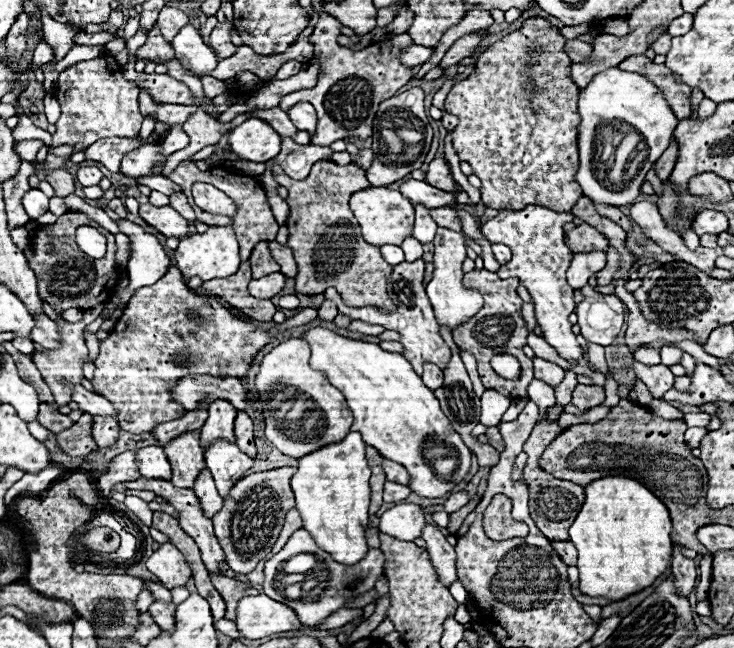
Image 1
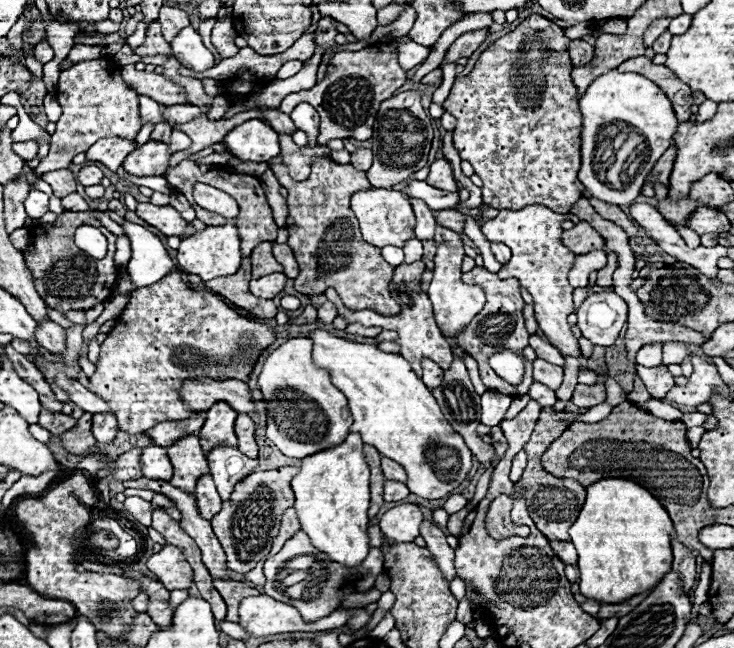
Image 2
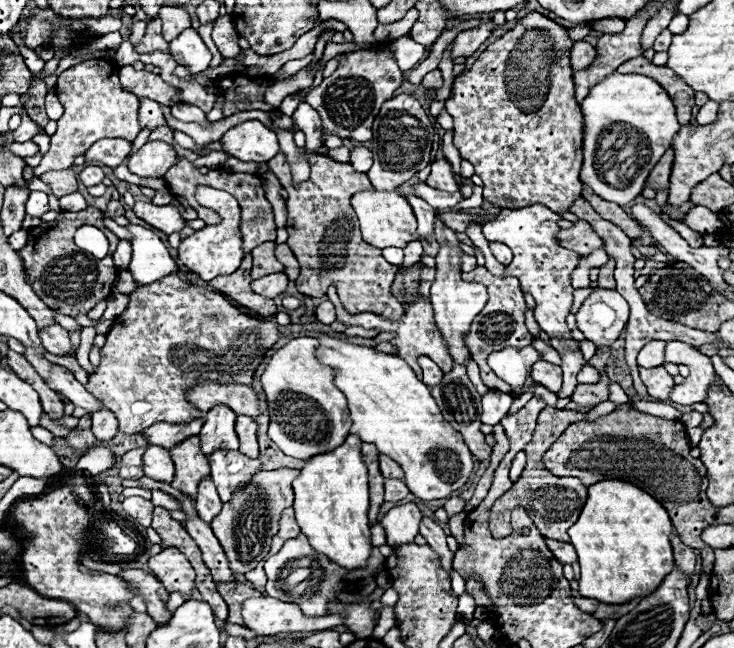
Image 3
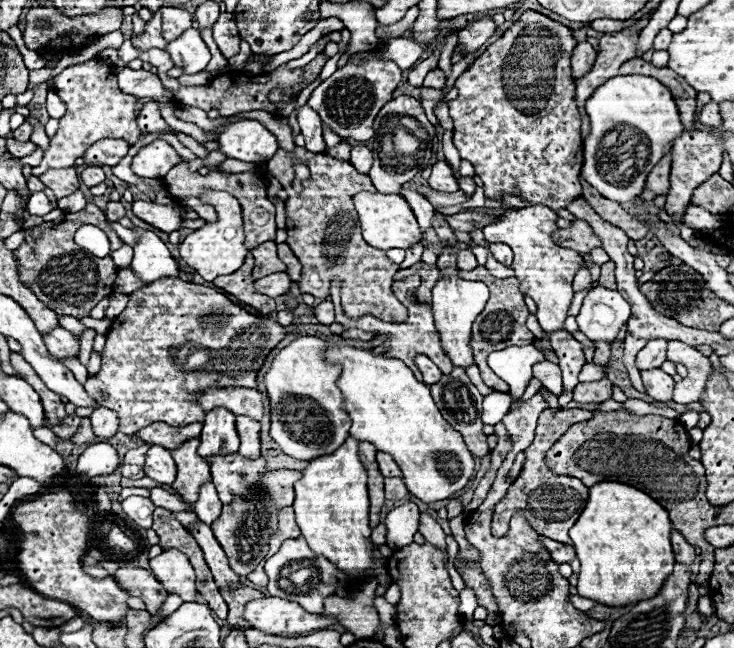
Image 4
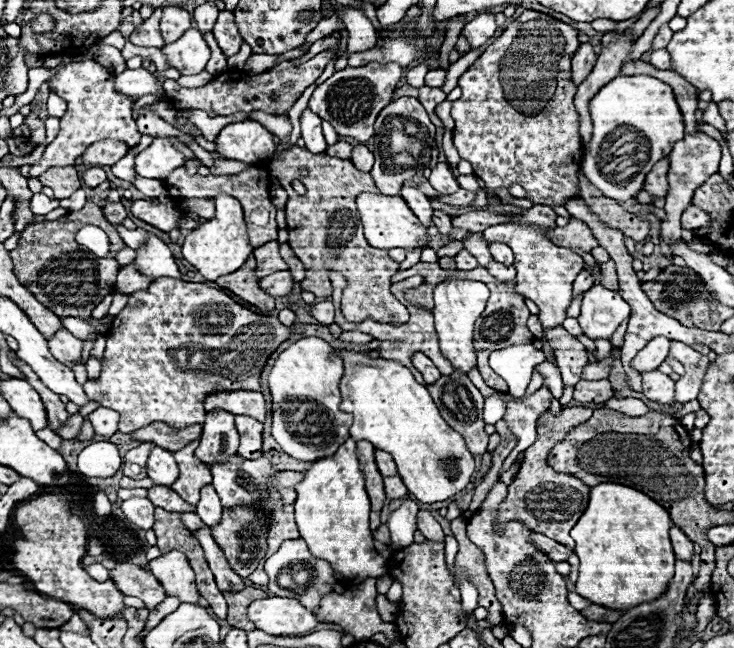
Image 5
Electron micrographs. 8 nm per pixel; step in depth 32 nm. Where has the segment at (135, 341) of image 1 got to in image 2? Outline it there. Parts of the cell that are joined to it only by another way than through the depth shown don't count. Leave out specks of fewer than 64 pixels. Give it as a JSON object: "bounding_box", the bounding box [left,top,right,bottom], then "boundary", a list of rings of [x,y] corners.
{"bounding_box":[90,268,276,434],"boundary":[[[174,268],[156,284],[136,288],[130,294],[128,306],[100,346],[100,358],[96,362],[96,372],[90,378],[90,390],[110,404],[120,420],[120,430],[128,434],[142,434],[152,428],[152,424],[188,418],[190,410],[178,398],[178,388],[186,378],[210,376],[218,380],[234,378],[248,382],[248,374],[254,368],[260,352],[274,340],[276,334],[270,322],[260,324],[244,318],[232,306],[228,306],[222,296],[206,292],[204,288],[190,288],[186,282],[182,282],[180,272]]]}

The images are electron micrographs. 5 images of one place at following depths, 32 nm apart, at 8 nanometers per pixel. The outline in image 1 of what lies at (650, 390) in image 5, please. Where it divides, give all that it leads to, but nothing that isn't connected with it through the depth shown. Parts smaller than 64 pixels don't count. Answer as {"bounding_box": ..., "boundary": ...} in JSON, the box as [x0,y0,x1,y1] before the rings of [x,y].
{"bounding_box":[632,362,674,398],"boundary":[[[632,362],[632,370],[634,370],[636,378],[648,386],[648,390],[652,392],[654,398],[662,398],[664,392],[668,392],[674,384],[674,374],[664,364],[646,366],[640,362]]]}

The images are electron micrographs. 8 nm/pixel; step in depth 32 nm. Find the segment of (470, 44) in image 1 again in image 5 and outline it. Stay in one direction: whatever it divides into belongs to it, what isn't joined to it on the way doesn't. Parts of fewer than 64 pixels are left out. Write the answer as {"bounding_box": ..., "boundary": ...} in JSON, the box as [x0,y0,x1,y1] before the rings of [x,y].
{"bounding_box":[460,12,496,50],"boundary":[[[482,12],[478,14],[472,22],[468,22],[464,26],[464,30],[460,32],[460,36],[466,38],[466,42],[472,46],[472,50],[480,48],[494,32],[496,32],[496,22],[494,22],[494,14],[492,12]]]}

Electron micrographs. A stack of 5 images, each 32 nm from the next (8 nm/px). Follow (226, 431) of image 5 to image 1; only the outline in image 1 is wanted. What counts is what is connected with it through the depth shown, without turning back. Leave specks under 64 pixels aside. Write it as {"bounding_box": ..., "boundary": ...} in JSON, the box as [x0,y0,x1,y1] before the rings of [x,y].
{"bounding_box":[200,400,236,446],"boundary":[[[214,400],[208,406],[208,420],[200,430],[200,440],[202,446],[212,444],[216,438],[226,438],[234,442],[234,418],[236,418],[236,408],[228,400]]]}

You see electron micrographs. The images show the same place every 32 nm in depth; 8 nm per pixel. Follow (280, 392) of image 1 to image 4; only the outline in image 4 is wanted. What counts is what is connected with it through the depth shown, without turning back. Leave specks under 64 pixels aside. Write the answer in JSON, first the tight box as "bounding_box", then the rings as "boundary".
{"bounding_box":[264,336,352,460],"boundary":[[[300,336],[274,356],[274,360],[264,376],[264,386],[266,386],[268,400],[270,400],[270,436],[282,448],[284,454],[288,454],[296,460],[312,460],[316,456],[330,454],[340,444],[344,444],[344,440],[350,436],[348,430],[352,426],[352,420],[350,420],[348,412],[342,408],[344,398],[336,386],[336,378],[340,376],[340,366],[326,364],[322,350],[324,350],[324,342],[320,338]]]}

